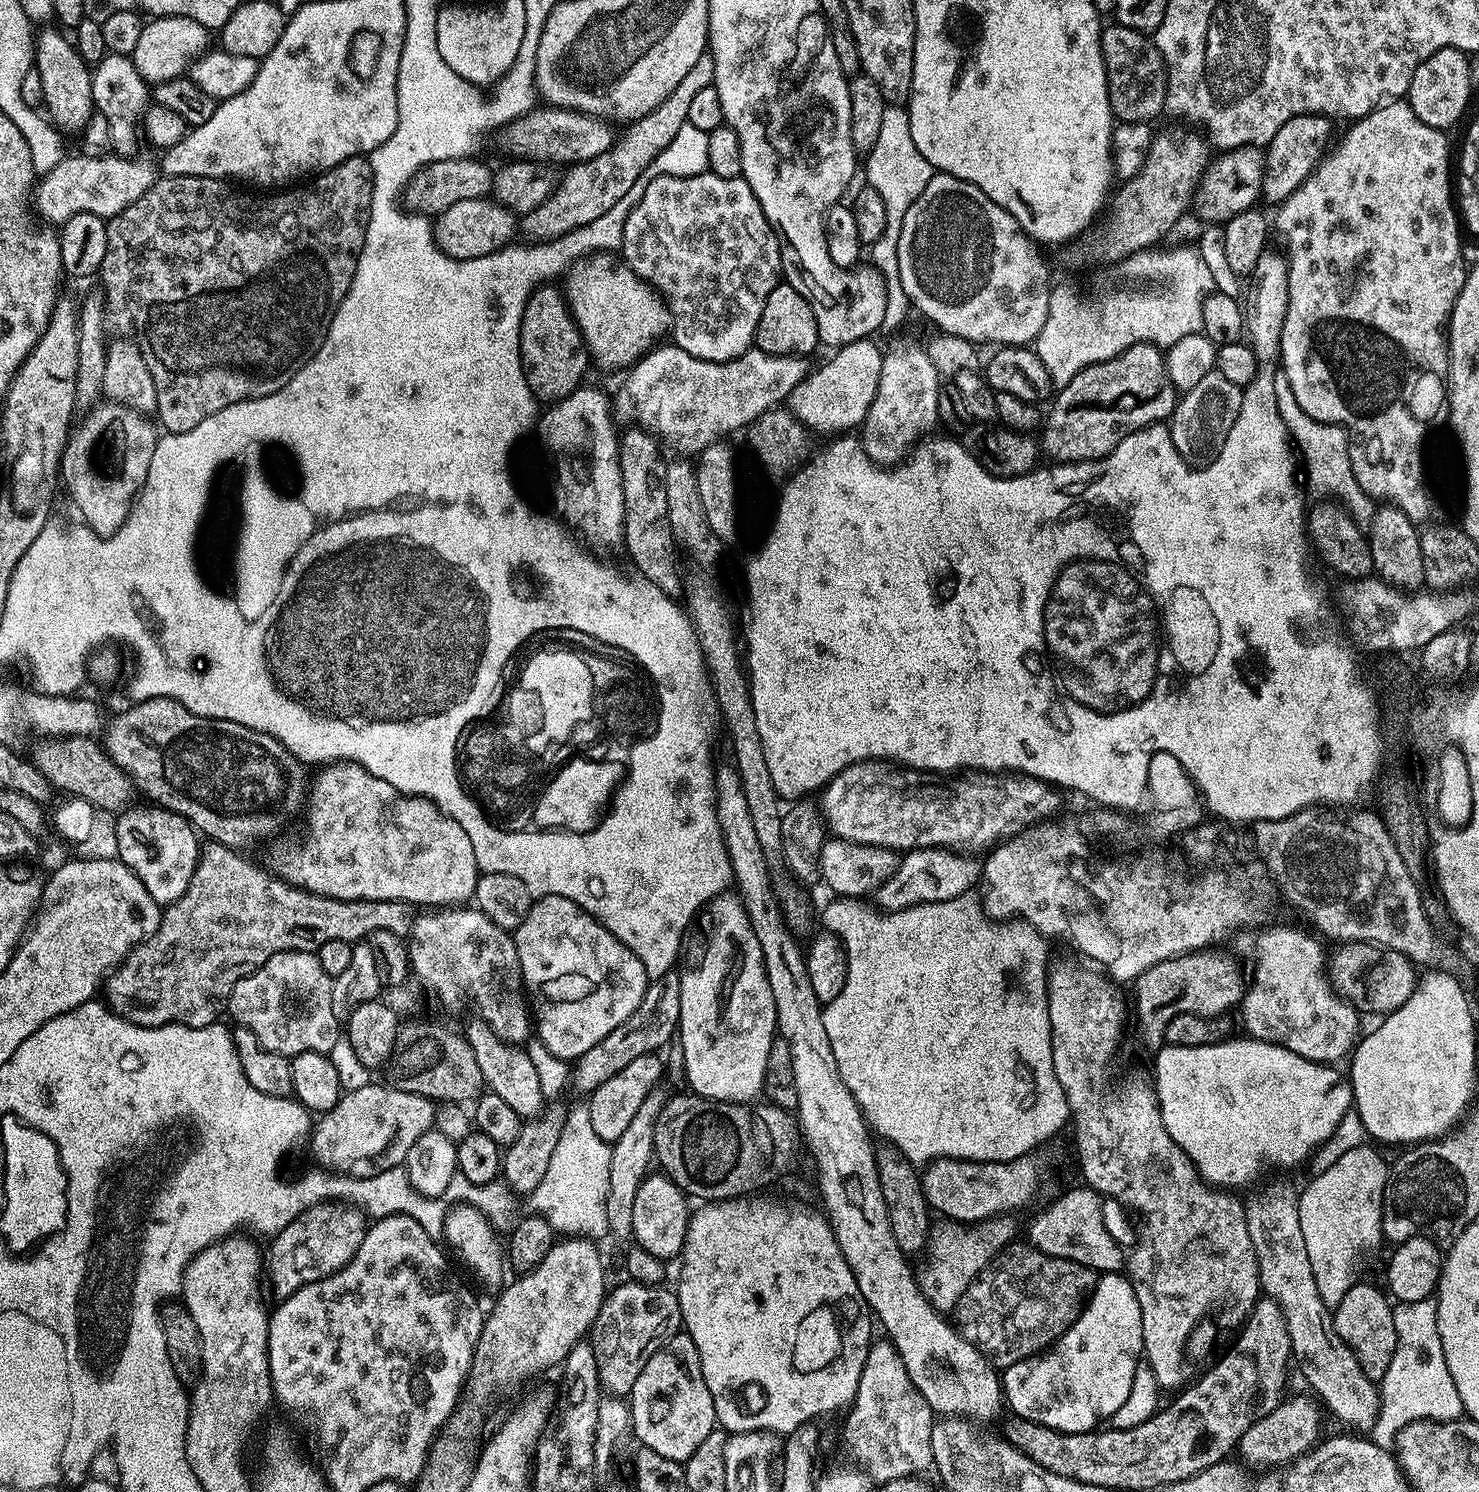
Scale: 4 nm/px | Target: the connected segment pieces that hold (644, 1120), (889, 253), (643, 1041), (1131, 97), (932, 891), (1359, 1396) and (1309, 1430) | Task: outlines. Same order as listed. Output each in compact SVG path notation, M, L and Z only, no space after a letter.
M657 1086L652 1092L646 1094L646 1100L642 1106L638 1106L638 1114L634 1114L634 1119L630 1121L630 1126L622 1133L622 1138L618 1138L616 1143L611 1145L610 1154L610 1190L606 1198L606 1218L611 1235L631 1237L632 1223L634 1222L634 1194L638 1194L638 1186L644 1177L649 1175L654 1164L654 1126L658 1114L664 1108L666 1093L663 1087Z
M900 106L885 107L882 114L882 127L879 128L878 140L866 153L868 160L867 187L878 190L882 194L882 203L886 206L886 230L882 230L882 238L870 245L872 252L871 267L880 271L886 286L886 314L883 327L900 328L912 308L906 290L902 290L902 274L898 274L898 234L902 234L902 222L906 218L906 210L914 206L918 194L926 190L926 182L934 174L930 162L922 158L918 146L914 146L914 138L910 134L910 118L907 111Z
M673 970L667 972L662 978L651 981L646 990L642 1002L639 1003L626 1019L618 1027L615 1027L610 1034L606 1034L601 1042L592 1046L586 1053L579 1056L571 1065L568 1083L573 1090L582 1096L591 1093L607 1079L618 1074L620 1070L638 1057L647 1056L659 1051L671 1037L675 1037L679 1027L681 1010L680 998L680 973Z
M1115 22L1109 24L1109 28L1107 25L1100 29L1100 45L1113 117L1126 124L1155 121L1155 116L1165 111L1164 99L1168 89L1162 54L1145 33Z
M941 846L905 851L896 873L874 894L875 903L881 909L897 912L914 904L942 902L963 896L965 892L973 891L982 880L981 861L972 856L975 855L961 854Z
M1272 1180L1243 1201L1246 1226L1258 1262L1260 1287L1263 1295L1282 1310L1295 1367L1296 1364L1300 1367L1305 1382L1317 1392L1319 1403L1325 1409L1328 1407L1342 1423L1349 1424L1352 1427L1349 1429L1370 1430L1380 1412L1378 1388L1366 1378L1346 1342L1338 1338L1329 1305L1318 1298L1314 1270L1310 1270L1310 1258L1306 1255L1306 1242L1302 1238L1302 1222L1298 1222L1299 1205L1298 1188L1288 1180Z
M1296 1396L1293 1400L1291 1398L1281 1400L1280 1405L1273 1412L1258 1418L1248 1427L1246 1434L1242 1434L1238 1452L1241 1452L1252 1464L1264 1464L1260 1466L1287 1464L1305 1452L1309 1452L1311 1448L1316 1447L1322 1436L1320 1433L1321 1409L1317 1401L1312 1400L1307 1400L1304 1396Z

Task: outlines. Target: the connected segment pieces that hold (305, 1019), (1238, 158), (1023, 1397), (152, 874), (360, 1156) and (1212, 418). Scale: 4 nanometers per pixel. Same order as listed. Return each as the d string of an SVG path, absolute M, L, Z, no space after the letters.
M279 952L261 966L244 976L234 986L228 999L227 1015L236 1019L235 1023L246 1030L254 1030L258 1042L266 1050L274 1050L286 1057L294 1057L303 1052L331 1053L332 1047L342 1040L341 1021L334 1018L332 1001L333 977L326 974L319 955L310 952Z
M1230 148L1211 161L1192 193L1191 211L1200 220L1223 226L1230 218L1242 214L1261 199L1261 182L1264 177L1264 153L1259 148Z
M1120 1272L1103 1273L1096 1281L1096 1289L1088 1299L1084 1313L1060 1336L1051 1348L1022 1362L1014 1362L1002 1372L1002 1396L1015 1415L1059 1432L1091 1432L1099 1420L1111 1421L1114 1410L1126 1402L1134 1370L1144 1351L1142 1338L1142 1310L1134 1294L1134 1286L1127 1275Z
M125 807L116 820L116 852L120 863L133 872L146 886L150 898L161 906L174 903L190 886L196 864L200 860L201 841L188 819L168 808Z
M364 1084L353 1092L345 1091L340 1101L311 1125L312 1156L321 1169L341 1176L363 1178L377 1176L391 1168L401 1167L410 1154L410 1146L426 1132L433 1131L436 1104L427 1096L410 1094L384 1084Z
M1213 370L1194 386L1194 390L1183 393L1176 401L1170 417L1172 441L1180 457L1192 468L1205 468L1215 462L1220 447L1230 434L1230 426L1238 418L1238 410L1244 405L1244 389L1234 386L1222 374Z

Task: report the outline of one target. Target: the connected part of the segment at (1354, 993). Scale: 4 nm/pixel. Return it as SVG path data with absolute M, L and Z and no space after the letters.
M1361 940L1344 942L1326 964L1326 977L1333 992L1347 1000L1361 1013L1380 1012L1387 1014L1398 1010L1410 994L1414 994L1418 979L1417 969L1408 957L1393 948L1382 948L1379 944L1367 944Z

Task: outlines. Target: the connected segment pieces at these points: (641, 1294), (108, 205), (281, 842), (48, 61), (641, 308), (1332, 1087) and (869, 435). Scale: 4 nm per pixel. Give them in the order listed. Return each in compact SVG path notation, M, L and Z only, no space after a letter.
M635 1282L623 1283L618 1285L613 1292L611 1289L605 1295L602 1306L598 1310L598 1318L594 1318L590 1333L594 1359L598 1362L601 1389L612 1398L631 1397L634 1382L638 1382L638 1374L642 1374L642 1366L646 1366L646 1362L650 1362L652 1355L662 1347L669 1336L676 1335L682 1328L680 1303L671 1287Z
M83 154L65 155L64 160L58 162L58 166L54 166L54 170L45 172L39 177L34 189L35 207L45 220L56 226L63 224L65 220L69 220L71 216L79 212L98 214L105 218L116 216L122 210L126 210L126 206L130 206L142 194L146 194L146 190L154 183L151 166L143 164L142 161L143 159L140 158L129 158L115 154L104 157L88 157Z
M352 760L324 762L316 769L318 769L316 777L312 781L310 781L311 779L302 779L295 786L293 792L295 797L304 796L308 792L300 817L293 822L292 829L285 836L278 837L268 848L268 860L272 863L270 865L271 871L285 884L335 900L405 900L413 906L419 906L419 904L428 904L424 906L460 906L475 897L476 883L482 873L478 866L478 858L474 858L474 845L470 843L466 830L462 830L462 826L458 826L458 822L454 822L454 818L446 815L435 802L429 800L427 796L399 792L390 782L370 774L370 770L366 770L361 764L355 764Z
M63 31L58 32L44 32L35 37L34 40L34 67L36 68L39 77L42 80L42 94L44 95L43 107L48 107L46 116L49 121L61 133L69 134L68 132L76 132L76 134L83 133L84 129L90 122L94 111L92 102L92 74L90 71L90 64L83 60L76 48L75 43L71 39L68 40L63 36Z
M596 251L581 256L573 261L562 281L562 296L568 311L572 313L572 320L580 331L580 337L588 348L589 357L595 363L597 360L602 367L627 370L669 335L670 317L664 297L638 274L634 274L632 267L625 264L619 255L611 251Z
M1229 1038L1221 1040L1219 1044L1207 1044L1206 1046L1178 1046L1177 1044L1170 1044L1161 1047L1155 1053L1155 1056L1157 1056L1156 1072L1154 1071L1154 1087L1156 1089L1156 1097L1160 1103L1162 1122L1170 1134L1170 1138L1174 1138L1174 1142L1178 1142L1178 1146L1182 1146L1184 1153L1192 1159L1192 1165L1200 1171L1201 1178L1207 1180L1209 1184L1219 1186L1224 1190L1236 1190L1239 1184L1250 1179L1260 1168L1260 1156L1264 1160L1269 1160L1272 1164L1302 1163L1339 1126L1340 1119L1347 1112L1350 1112L1354 1104L1351 1083L1345 1077L1343 1080L1335 1072L1335 1067L1327 1064L1317 1064L1315 1060L1307 1060L1298 1054L1294 1054L1294 1050L1286 1050L1282 1046L1271 1044L1265 1040L1236 1039Z
M923 347L900 348L885 355L874 402L870 402L870 410L858 432L865 454L877 466L900 464L925 437L935 433L932 431L940 420L940 384L942 377L934 370Z

